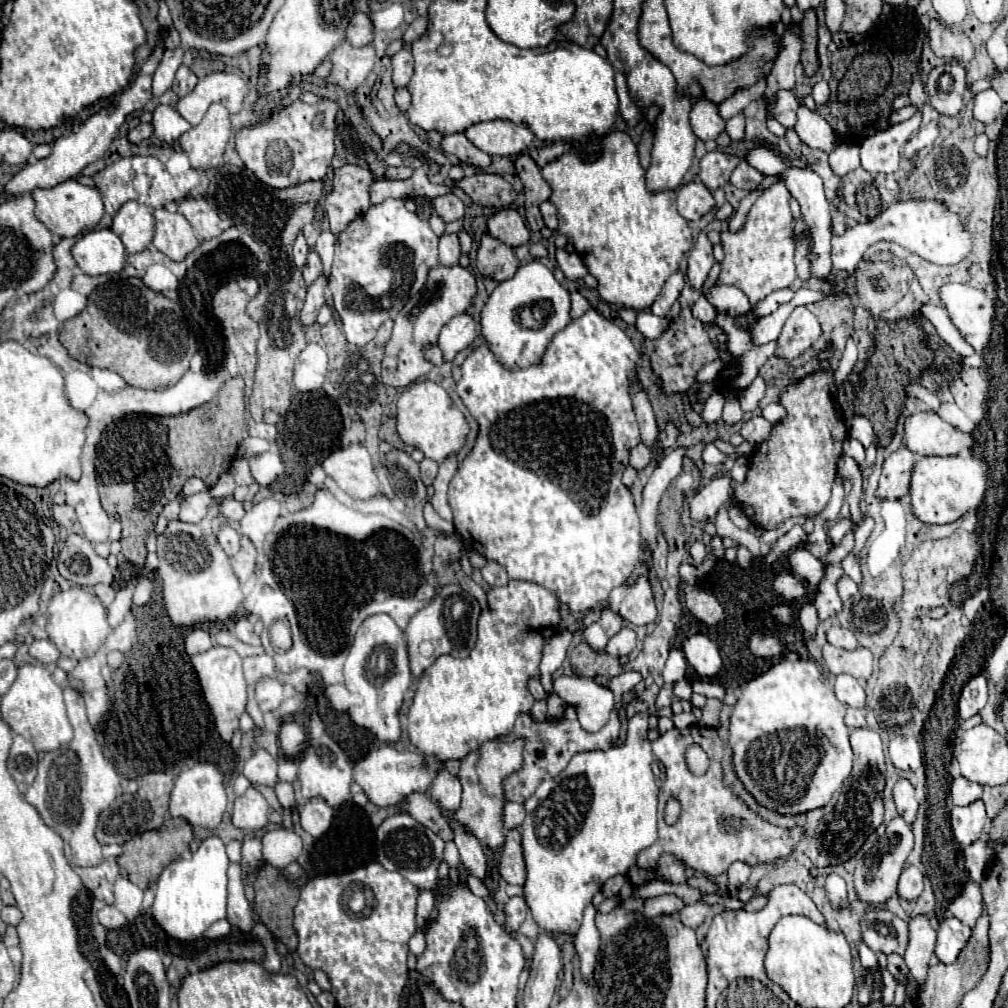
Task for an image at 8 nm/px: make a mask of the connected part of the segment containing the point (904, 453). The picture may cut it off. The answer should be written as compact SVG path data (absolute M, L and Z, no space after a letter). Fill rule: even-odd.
M900 448L894 454L890 454L888 460L884 462L876 494L880 498L890 498L890 500L908 496L914 464L916 464L916 454L912 454L908 448Z

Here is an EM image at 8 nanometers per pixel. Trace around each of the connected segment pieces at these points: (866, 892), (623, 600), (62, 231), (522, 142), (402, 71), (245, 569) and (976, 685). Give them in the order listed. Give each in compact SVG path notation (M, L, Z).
M900 816L894 818L890 824L886 824L884 838L880 838L856 864L854 888L856 888L858 900L864 900L872 908L876 908L878 904L884 904L886 900L896 896L898 878L900 878L900 872L904 868L904 862L906 862L912 846L914 846L914 836L912 836L910 824L906 824Z
M646 574L638 578L636 586L620 586L612 590L608 606L636 626L652 624L658 618Z
M64 180L60 184L56 184L54 188L36 188L30 192L34 198L34 214L36 218L52 232L58 236L78 236L90 228L94 228L94 224L102 218L104 214L104 206L102 206L102 198L100 192L96 188L90 186L82 186L76 180Z
M492 120L470 126L466 138L488 156L514 156L534 142L534 132L508 120Z
M402 48L398 54L392 56L392 68L394 68L392 80L394 80L396 88L404 88L410 82L412 64L414 64L414 58L412 58L410 50L406 50L406 48Z
M242 536L242 548L240 552L232 558L232 566L234 566L234 572L240 580L246 580L252 572L254 572L254 562L256 562L256 550L254 546L250 544L248 538Z
M982 674L970 678L964 688L962 688L962 696L958 700L958 714L962 720L972 718L974 714L978 714L988 700L988 686L986 686L986 678Z

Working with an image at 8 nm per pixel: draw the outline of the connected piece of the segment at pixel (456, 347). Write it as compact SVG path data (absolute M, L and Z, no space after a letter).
M464 312L464 314L458 314L454 316L440 332L440 338L438 338L438 344L444 352L444 360L454 360L454 356L468 348L478 336L478 330L476 330L476 322L474 318Z

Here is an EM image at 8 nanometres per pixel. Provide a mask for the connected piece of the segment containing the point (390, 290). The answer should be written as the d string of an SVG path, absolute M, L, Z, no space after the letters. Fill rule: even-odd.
M388 198L382 204L372 204L346 230L336 234L336 254L330 272L330 292L334 310L342 320L344 336L350 344L364 346L376 330L394 318L408 298L420 292L426 274L438 264L438 236L428 222L418 222L416 214L408 212L404 200Z

